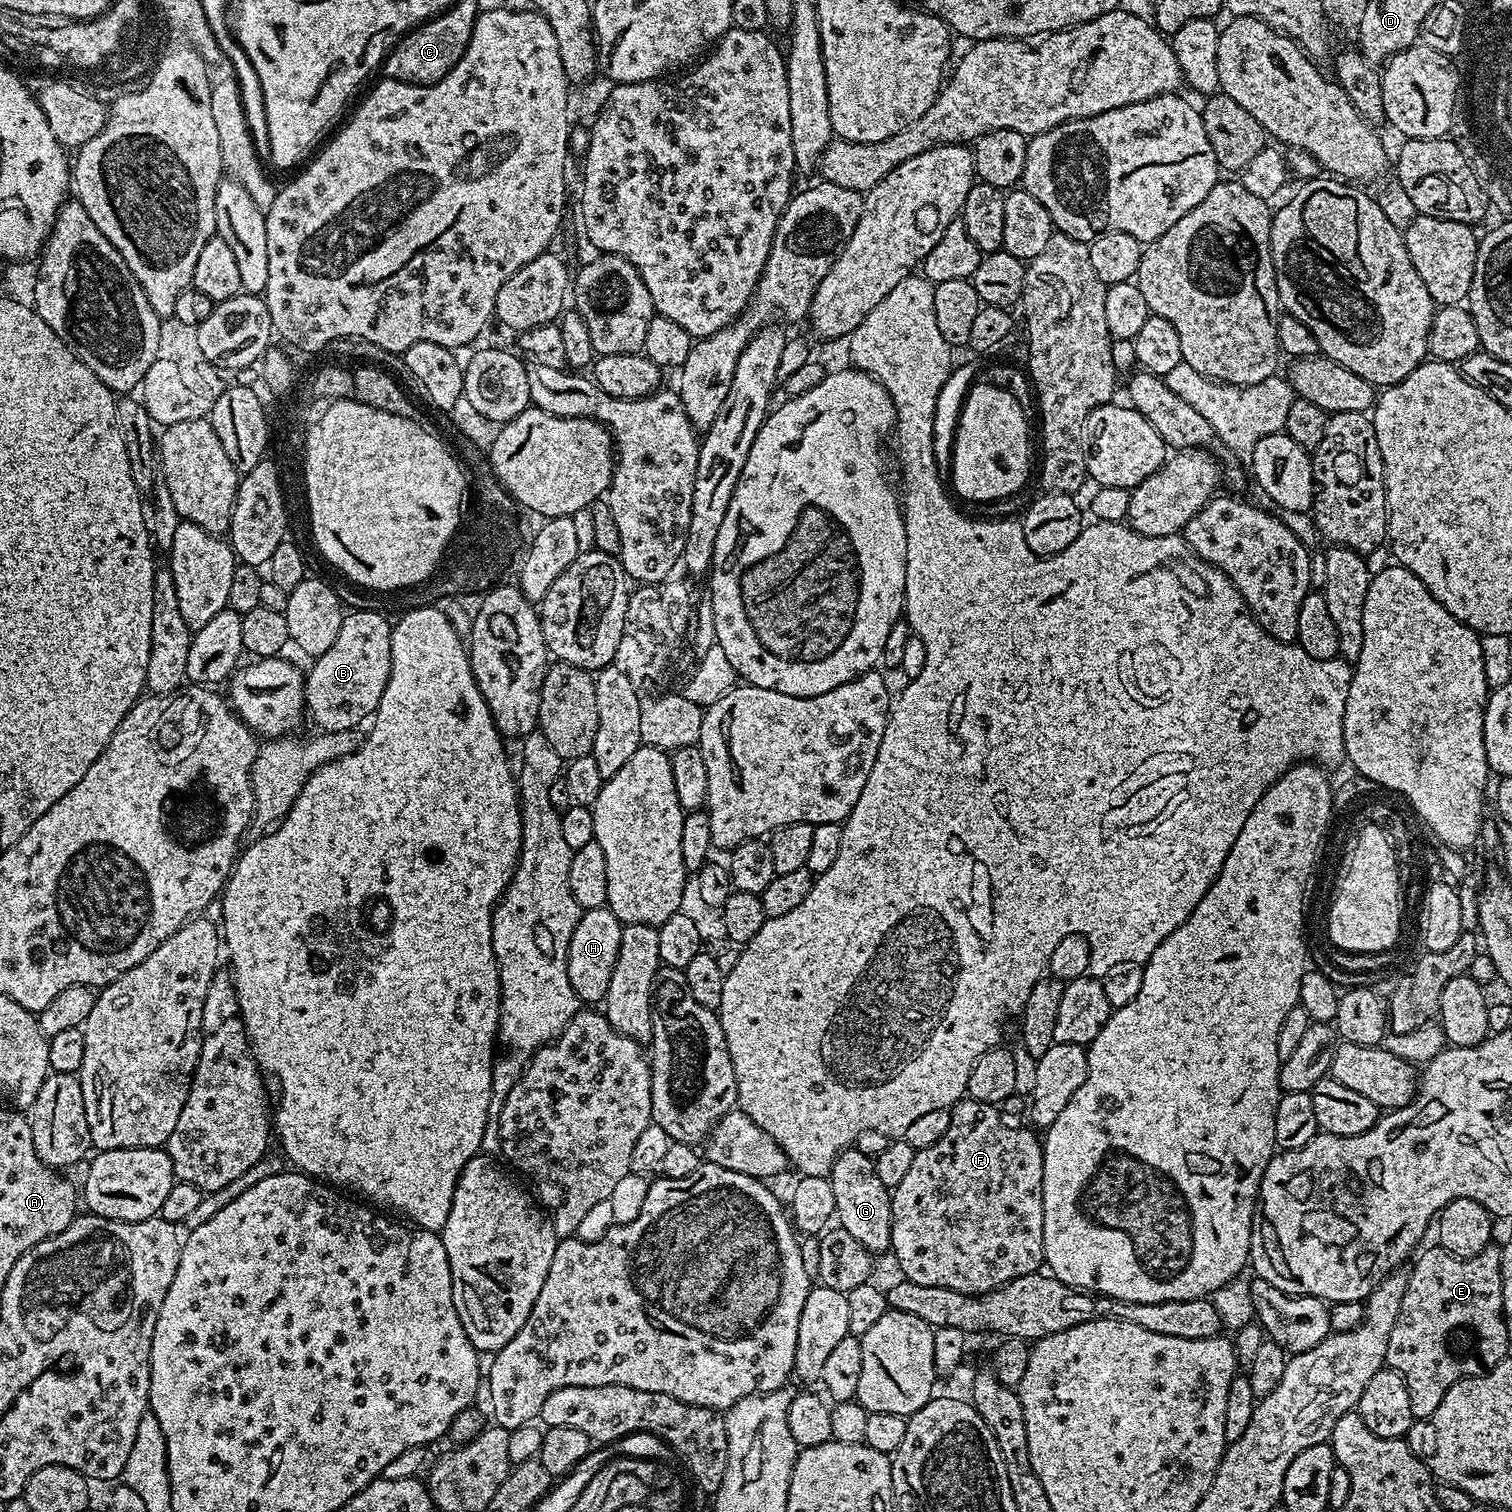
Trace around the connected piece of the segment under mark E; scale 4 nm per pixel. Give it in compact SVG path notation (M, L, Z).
M1439 1246L1422 1252L1415 1257L1416 1265L1408 1272L1406 1298L1402 1298L1402 1310L1390 1334L1386 1361L1387 1367L1403 1376L1410 1394L1410 1410L1417 1421L1427 1421L1438 1410L1452 1384L1468 1376L1481 1376L1505 1359L1509 1355L1510 1336L1510 1330L1504 1325L1502 1274L1496 1276L1496 1256L1492 1256L1492 1264L1484 1264L1484 1260L1475 1260L1473 1256L1452 1256Z

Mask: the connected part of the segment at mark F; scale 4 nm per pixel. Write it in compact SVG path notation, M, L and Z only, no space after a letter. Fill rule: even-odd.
M965 1098L951 1109L949 1129L942 1138L934 1142L932 1146L917 1151L914 1162L910 1162L910 1170L906 1178L898 1182L896 1188L891 1189L892 1198L892 1247L891 1255L896 1255L900 1263L903 1279L910 1282L918 1282L922 1286L942 1286L946 1290L958 1290L967 1296L980 1296L983 1292L992 1292L995 1288L1001 1288L1006 1282L1010 1282L1019 1276L1025 1276L1031 1272L1041 1271L1044 1264L1044 1207L1042 1206L1042 1162L1044 1161L1044 1145L1041 1137L1031 1127L1011 1128L1000 1117L1001 1109L991 1104L983 1104L971 1098Z

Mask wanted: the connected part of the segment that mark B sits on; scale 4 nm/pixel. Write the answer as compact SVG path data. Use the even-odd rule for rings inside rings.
M352 610L345 615L342 630L336 632L334 646L326 650L326 654L315 657L311 661L312 669L307 669L304 682L304 706L307 715L317 724L317 729L324 732L341 732L360 726L364 719L375 713L380 704L382 694L390 678L390 638L392 637L392 624L389 617L383 612L366 612Z

